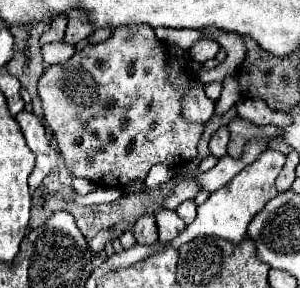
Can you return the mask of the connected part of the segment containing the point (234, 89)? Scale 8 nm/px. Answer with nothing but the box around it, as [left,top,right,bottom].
[214,73,240,117]

